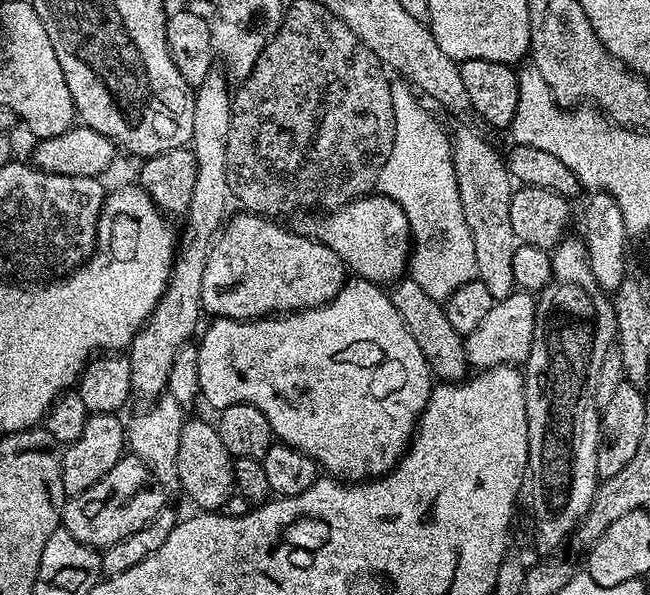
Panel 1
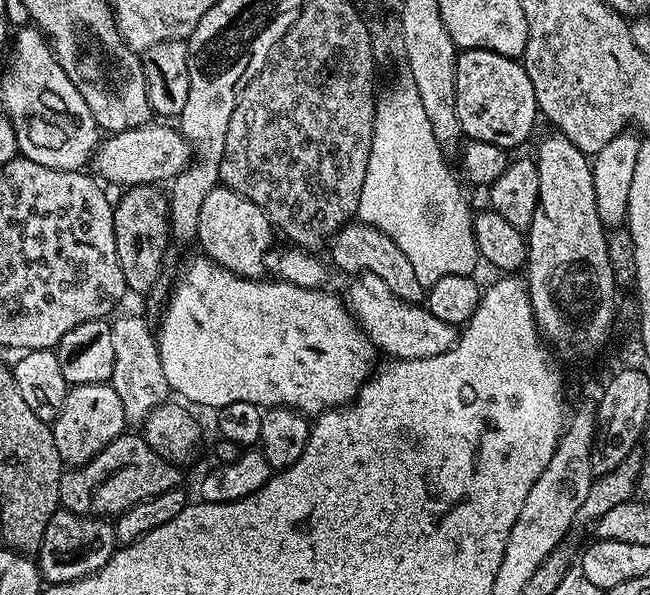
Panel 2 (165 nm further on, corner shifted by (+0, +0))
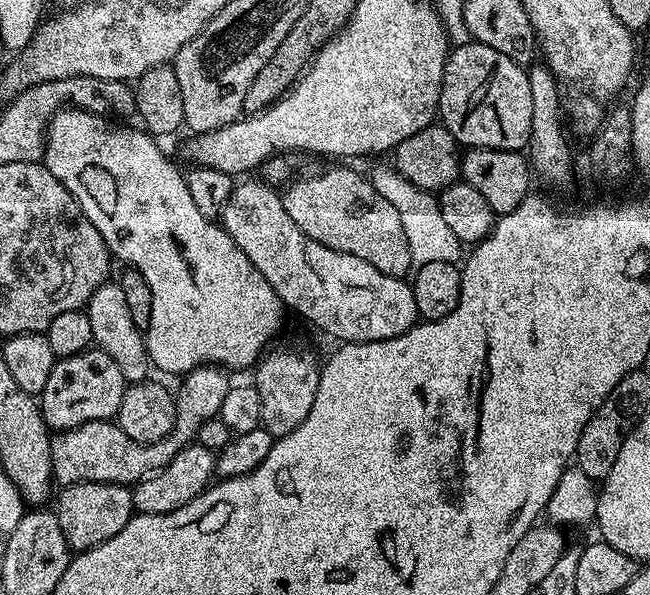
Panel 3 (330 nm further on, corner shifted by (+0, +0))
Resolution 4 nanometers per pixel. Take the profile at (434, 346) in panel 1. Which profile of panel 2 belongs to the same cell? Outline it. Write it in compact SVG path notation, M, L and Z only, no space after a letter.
M349 222L332 237L331 248L332 260L342 271L352 272L351 274L361 272L374 274L374 278L382 278L382 282L386 282L388 289L408 304L419 305L425 299L426 290L414 275L414 266L410 266L406 254L402 254L402 249L391 238L386 238L382 230L369 224Z

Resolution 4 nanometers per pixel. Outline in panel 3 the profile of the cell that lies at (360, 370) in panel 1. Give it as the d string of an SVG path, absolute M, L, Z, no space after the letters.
M69 107L67 110L57 112L52 123L48 126L43 163L50 170L50 174L54 174L54 178L58 178L58 182L62 182L62 186L66 186L66 190L70 190L70 194L78 202L82 214L86 214L86 218L90 218L94 230L98 230L98 234L102 234L109 253L115 259L117 256L124 263L124 266L140 272L146 278L152 295L152 309L150 310L150 322L146 329L146 343L149 361L155 367L157 364L162 371L177 372L177 374L192 372L196 368L205 366L219 366L225 370L248 367L251 369L261 359L265 349L273 343L273 341L271 342L272 335L279 330L280 319L286 315L284 303L278 298L274 286L270 286L270 282L266 282L266 278L262 278L262 274L258 274L258 270L252 265L250 258L246 258L242 246L238 246L238 242L234 242L234 238L230 238L228 231L219 223L214 222L213 217L202 214L202 210L198 210L194 198L190 198L185 173L176 169L175 162L151 140L153 137L147 131L135 132L134 129L123 128L120 124L123 123L113 122L102 116L95 116L94 113L84 112L81 108Z

